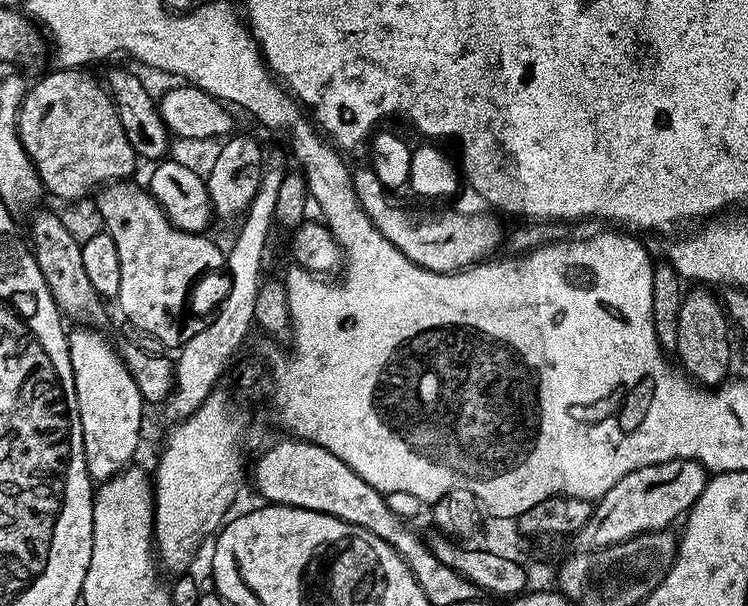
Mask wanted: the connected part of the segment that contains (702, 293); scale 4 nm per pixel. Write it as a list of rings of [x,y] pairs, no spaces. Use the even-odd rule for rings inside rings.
[[[692,286],[683,293],[678,313],[678,340],[674,356],[689,380],[707,388],[717,387],[729,379],[732,344],[728,341],[730,321],[719,295],[704,286]],[[710,291],[710,292],[707,292]]]

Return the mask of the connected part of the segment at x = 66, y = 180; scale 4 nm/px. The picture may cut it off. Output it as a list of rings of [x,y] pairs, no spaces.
[[[61,68],[44,76],[27,89],[20,108],[19,134],[26,154],[36,165],[43,187],[52,191],[60,202],[77,202],[91,197],[101,186],[107,186],[124,172],[126,141],[124,127],[107,87],[84,68]]]

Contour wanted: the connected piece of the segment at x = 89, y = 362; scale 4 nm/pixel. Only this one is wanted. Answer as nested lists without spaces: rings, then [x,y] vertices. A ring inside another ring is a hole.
[[[83,326],[73,327],[68,332],[84,457],[88,474],[96,482],[109,480],[133,463],[132,455],[140,448],[140,427],[144,424],[146,409],[145,400],[140,396],[130,370],[123,364],[113,341],[108,341],[104,335],[103,331]]]

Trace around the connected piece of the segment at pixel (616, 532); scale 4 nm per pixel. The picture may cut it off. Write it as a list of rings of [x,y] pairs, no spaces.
[[[667,460],[658,462],[654,466],[642,466],[630,474],[626,474],[626,478],[619,480],[605,496],[600,497],[592,509],[592,516],[586,522],[586,526],[582,526],[580,532],[575,533],[574,540],[580,543],[581,549],[591,550],[621,544],[644,532],[659,532],[667,529],[672,526],[668,524],[674,523],[676,519],[677,523],[687,513],[688,509],[692,507],[692,503],[700,497],[702,490],[708,485],[709,479],[708,469],[696,460]]]

